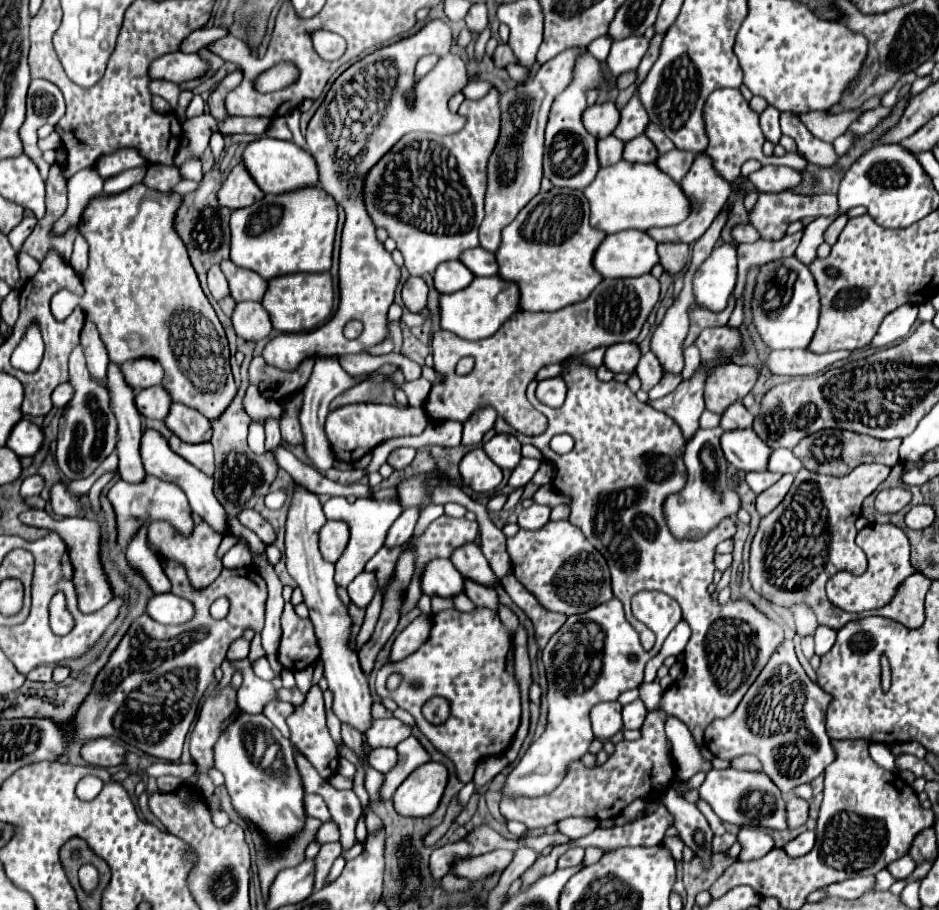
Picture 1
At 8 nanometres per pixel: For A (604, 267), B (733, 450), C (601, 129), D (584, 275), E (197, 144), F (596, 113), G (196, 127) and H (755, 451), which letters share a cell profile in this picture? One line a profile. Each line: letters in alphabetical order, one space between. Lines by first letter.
A
B H
C F
D
E G

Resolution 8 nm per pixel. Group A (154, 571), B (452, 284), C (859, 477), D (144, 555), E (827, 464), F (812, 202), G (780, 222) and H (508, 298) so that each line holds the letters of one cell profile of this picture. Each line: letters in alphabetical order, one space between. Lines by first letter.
A D
B
C
E
F G
H

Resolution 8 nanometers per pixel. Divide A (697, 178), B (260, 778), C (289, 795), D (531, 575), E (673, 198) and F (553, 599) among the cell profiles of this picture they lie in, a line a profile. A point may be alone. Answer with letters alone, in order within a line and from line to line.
A
B C
D F
E

